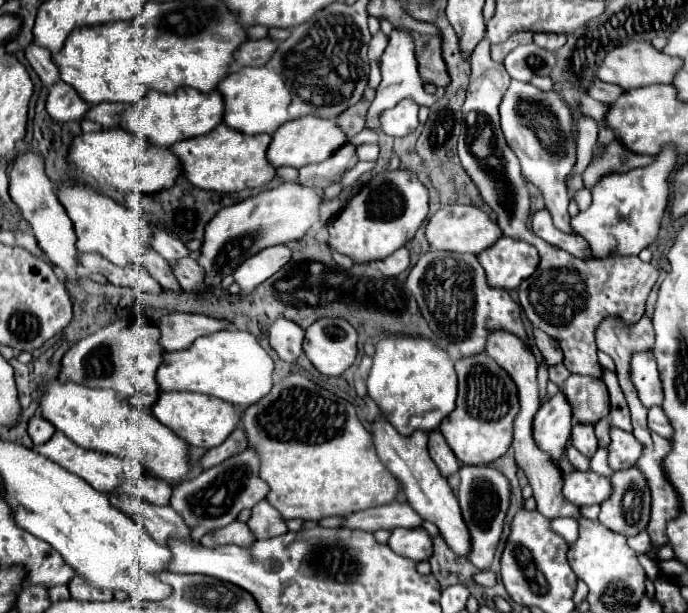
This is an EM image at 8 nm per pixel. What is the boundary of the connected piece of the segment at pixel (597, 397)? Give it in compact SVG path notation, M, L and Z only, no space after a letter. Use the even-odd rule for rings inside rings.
M571 374L563 384L563 392L577 422L595 424L609 414L609 392L601 378Z

